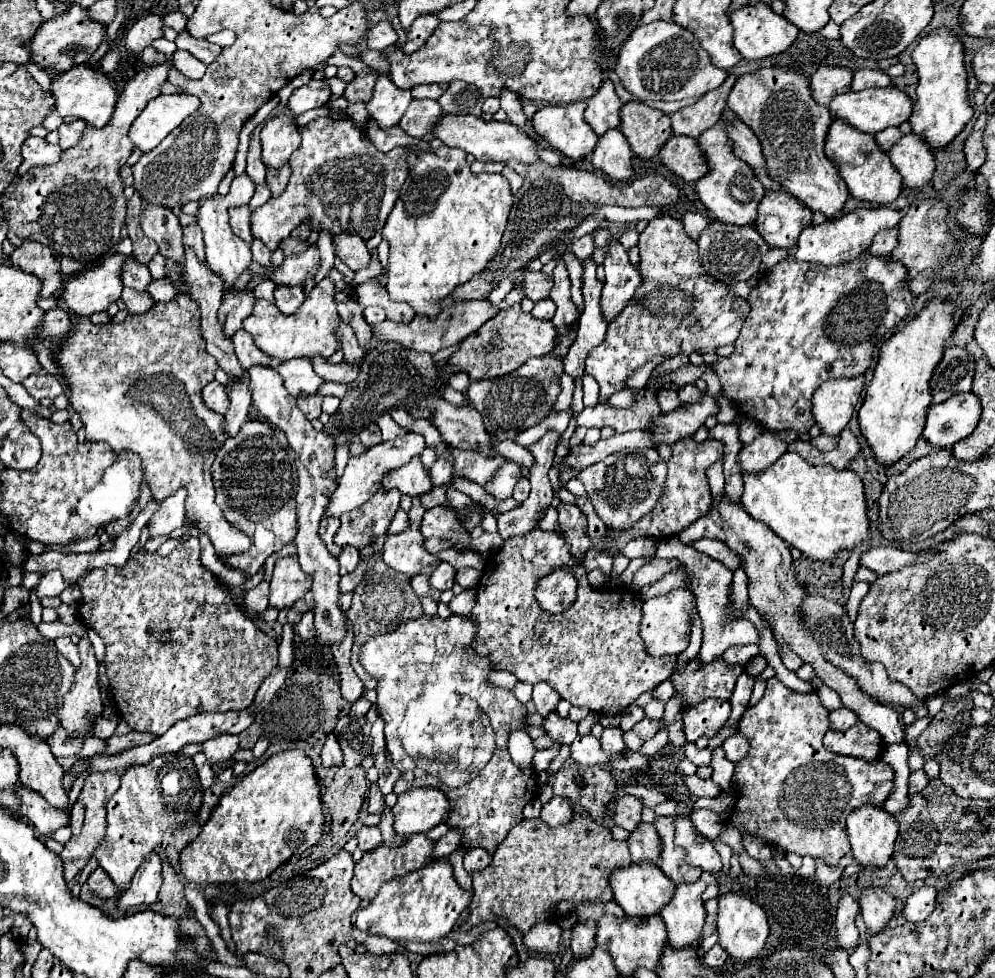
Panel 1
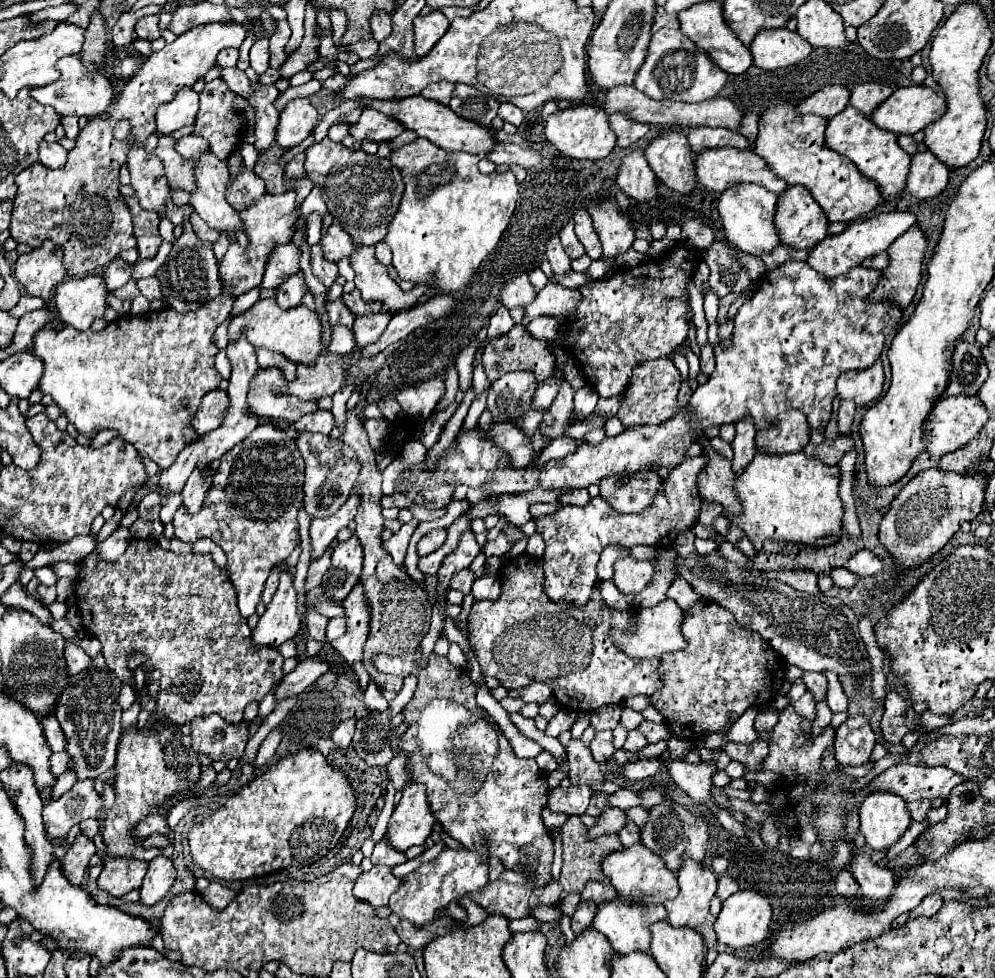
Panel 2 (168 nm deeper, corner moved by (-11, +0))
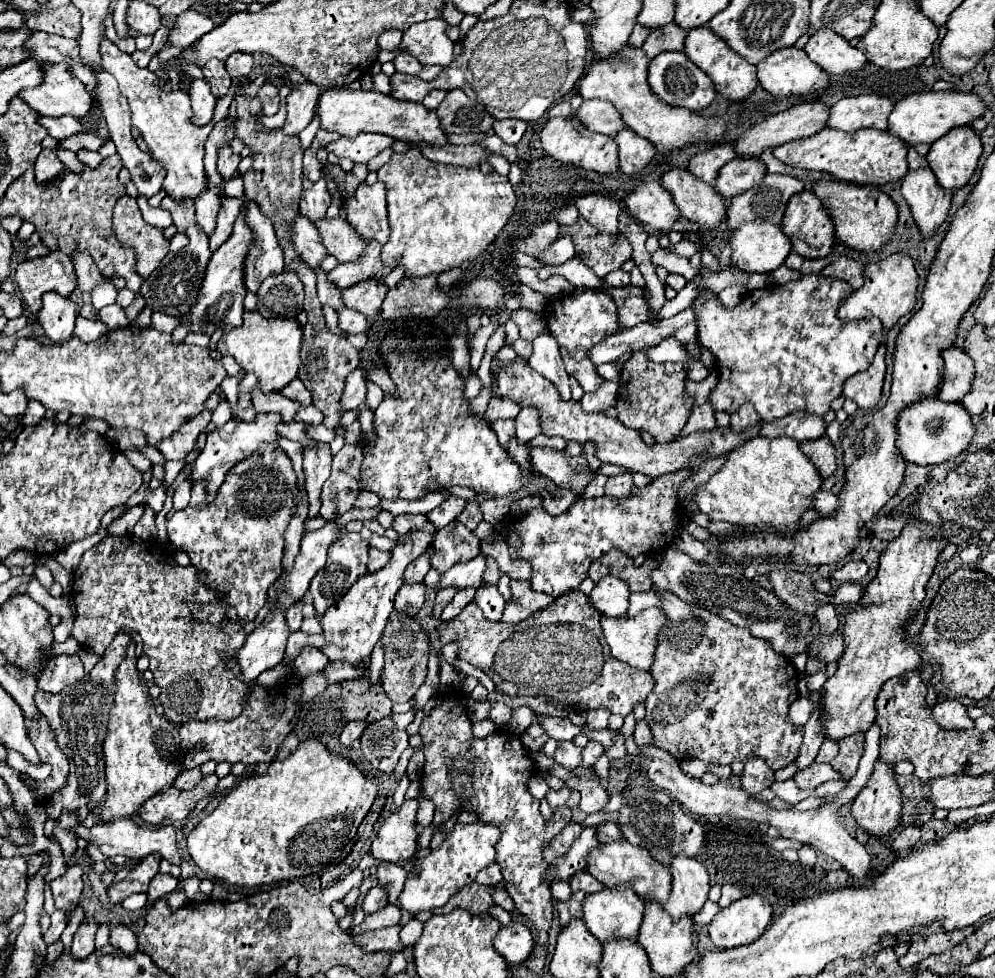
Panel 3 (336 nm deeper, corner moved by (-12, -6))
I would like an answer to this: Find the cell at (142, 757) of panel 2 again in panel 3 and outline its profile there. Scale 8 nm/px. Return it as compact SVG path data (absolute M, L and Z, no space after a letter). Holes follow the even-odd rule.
M134 641L128 643L126 655L116 667L114 707L110 709L108 717L108 733L102 741L106 765L106 801L102 805L100 817L104 823L134 815L144 801L154 797L160 789L170 787L172 781L184 771L180 765L178 725L172 725L166 717L160 717L154 711L148 683L136 669Z

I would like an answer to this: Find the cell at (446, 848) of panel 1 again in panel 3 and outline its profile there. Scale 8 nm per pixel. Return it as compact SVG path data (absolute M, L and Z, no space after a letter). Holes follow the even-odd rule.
M376 885L374 889L370 889L370 893L364 897L364 903L362 903L362 909L364 909L364 915L372 915L376 913L378 909L386 907L386 897L384 897L384 891L380 891L380 885Z

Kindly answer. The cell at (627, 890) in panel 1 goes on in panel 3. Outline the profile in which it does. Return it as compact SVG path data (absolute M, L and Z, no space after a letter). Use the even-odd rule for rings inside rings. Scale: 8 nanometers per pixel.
M624 839L600 845L594 851L590 851L586 855L586 871L590 875L594 875L606 887L616 887L618 883L630 883L632 889L636 891L636 895L644 901L656 899L658 903L664 905L664 901L670 893L670 881L672 881L670 869L666 865L654 861L646 849L634 847Z

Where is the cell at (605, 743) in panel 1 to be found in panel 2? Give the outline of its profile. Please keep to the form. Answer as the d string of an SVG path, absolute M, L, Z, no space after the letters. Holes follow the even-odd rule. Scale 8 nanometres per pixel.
M601 731L593 737L591 741L591 753L595 757L595 761L601 761L601 759L607 759L611 757L617 749L613 747L613 733L611 731Z

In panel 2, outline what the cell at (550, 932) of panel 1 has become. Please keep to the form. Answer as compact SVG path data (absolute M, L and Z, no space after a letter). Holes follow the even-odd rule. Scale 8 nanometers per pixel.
M523 917L523 919L515 919L515 921L511 921L509 923L509 929L513 931L513 933L517 933L517 931L541 931L541 921L537 921L535 917Z

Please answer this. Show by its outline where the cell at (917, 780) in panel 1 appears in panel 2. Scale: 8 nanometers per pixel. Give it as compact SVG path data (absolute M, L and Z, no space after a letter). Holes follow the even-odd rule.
M919 799L919 801L913 801L909 805L909 813L913 817L913 821L923 821L925 819L925 813L931 809L931 801L929 799Z

